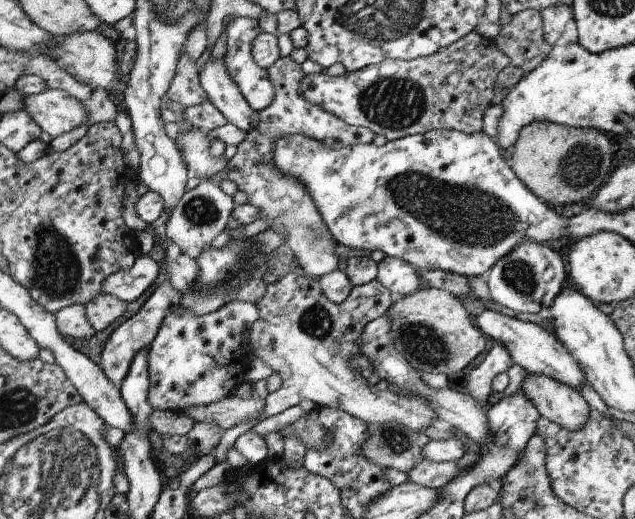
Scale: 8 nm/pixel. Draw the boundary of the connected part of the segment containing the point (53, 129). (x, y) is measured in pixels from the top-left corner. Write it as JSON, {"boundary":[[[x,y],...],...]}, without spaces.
{"boundary":[[[45,89],[36,95],[23,95],[23,98],[23,110],[53,138],[89,121],[89,112],[83,103],[64,90]]]}

